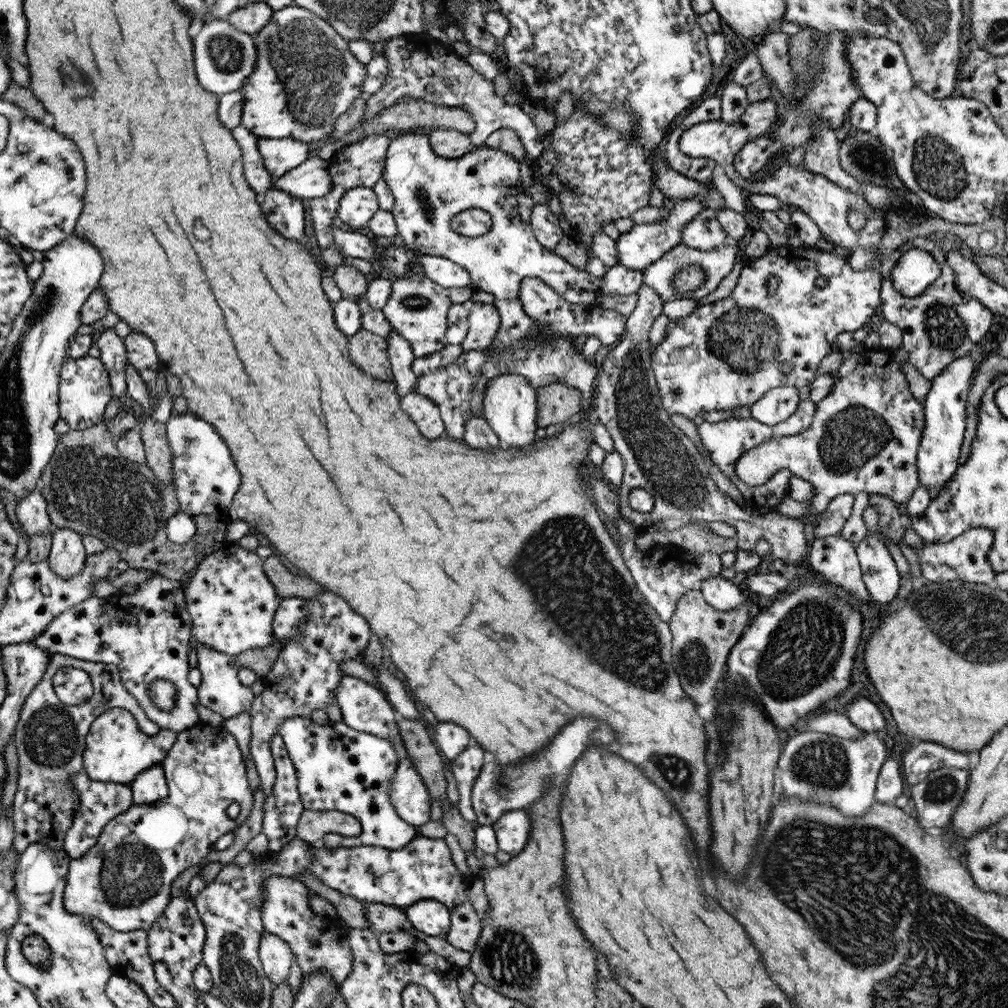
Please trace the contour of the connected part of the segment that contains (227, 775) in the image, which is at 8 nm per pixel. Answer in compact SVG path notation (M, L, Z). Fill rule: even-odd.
M207 724L196 725L180 731L174 746L160 764L170 786L170 794L164 800L146 805L133 804L126 812L119 814L104 828L99 842L80 858L72 858L68 882L63 897L66 910L76 915L96 918L107 922L116 932L133 934L154 927L170 903L170 888L186 868L200 864L212 850L214 840L226 832L236 830L244 824L254 806L254 796L248 782L243 751L238 748L233 733ZM238 804L240 813L236 818L228 815L228 806Z

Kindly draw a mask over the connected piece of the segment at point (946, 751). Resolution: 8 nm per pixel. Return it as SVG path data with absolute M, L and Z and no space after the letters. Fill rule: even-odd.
M916 740L902 757L902 774L910 785L918 784L939 768L967 768L970 756L932 741Z

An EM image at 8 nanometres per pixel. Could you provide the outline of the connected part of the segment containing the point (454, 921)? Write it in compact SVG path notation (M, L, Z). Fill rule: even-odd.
M468 899L451 910L450 932L444 938L454 948L471 953L478 944L482 928L482 917L476 913Z

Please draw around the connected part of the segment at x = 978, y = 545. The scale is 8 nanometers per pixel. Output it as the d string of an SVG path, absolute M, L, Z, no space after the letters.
M971 528L966 532L963 532L960 536L957 536L954 540L942 544L929 544L924 545L922 549L918 551L914 548L917 553L917 559L920 563L920 571L922 576L932 582L948 582L948 581L966 581L969 583L976 583L982 585L994 586L996 572L992 570L992 566L988 564L988 551L993 545L993 532L988 528Z

